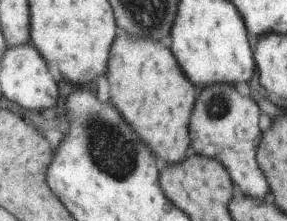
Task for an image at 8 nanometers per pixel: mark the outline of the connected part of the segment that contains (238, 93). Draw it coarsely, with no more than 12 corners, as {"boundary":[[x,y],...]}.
{"boundary":[[203,87],[194,150],[220,159],[243,193],[270,195],[256,159],[262,111],[247,89]]}

